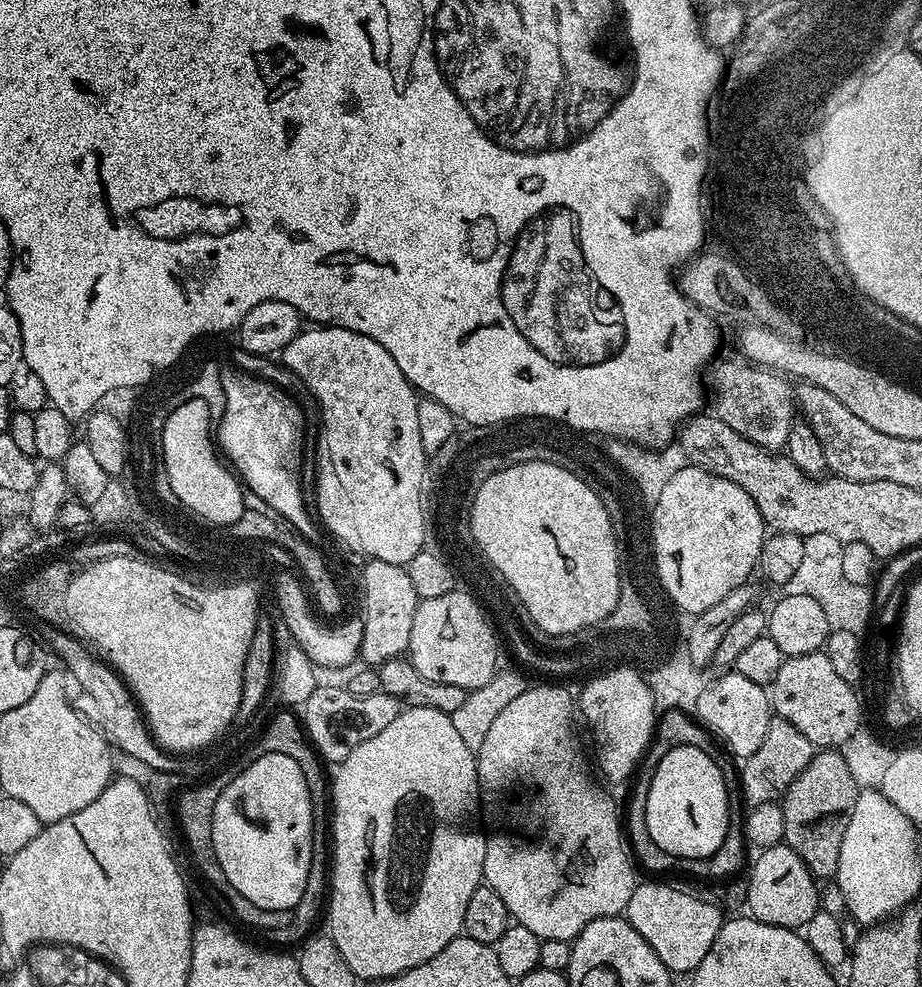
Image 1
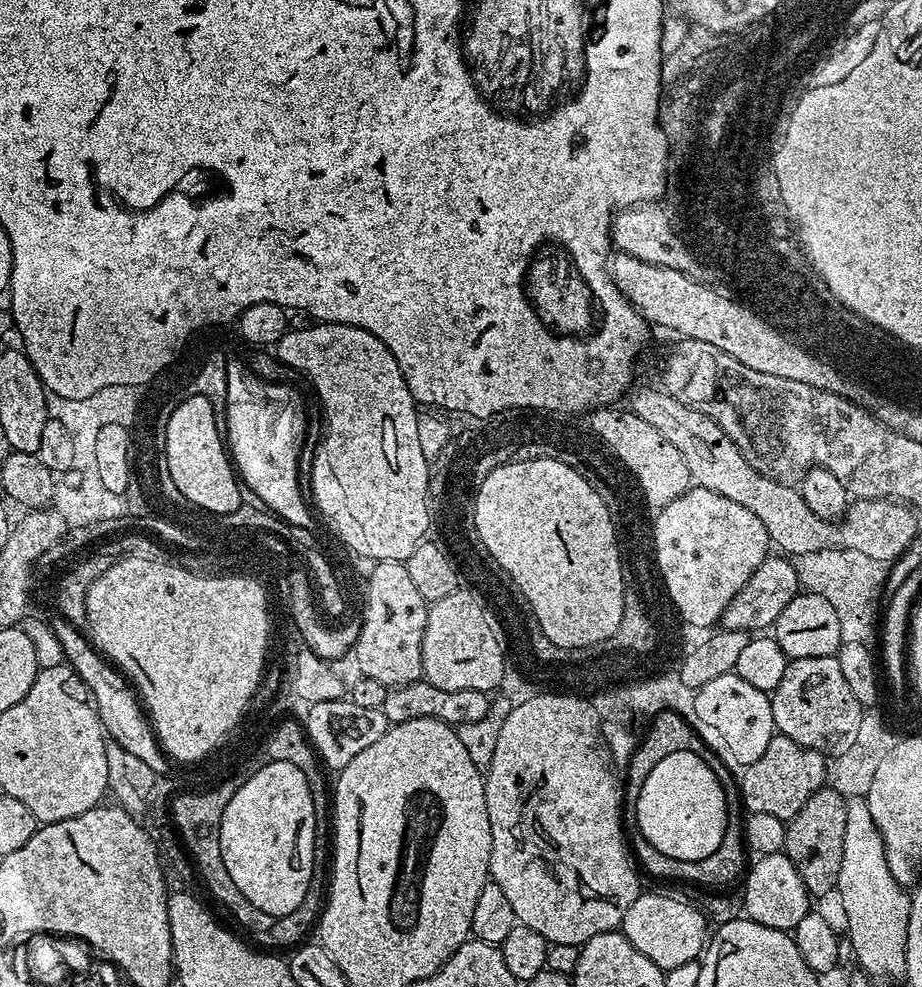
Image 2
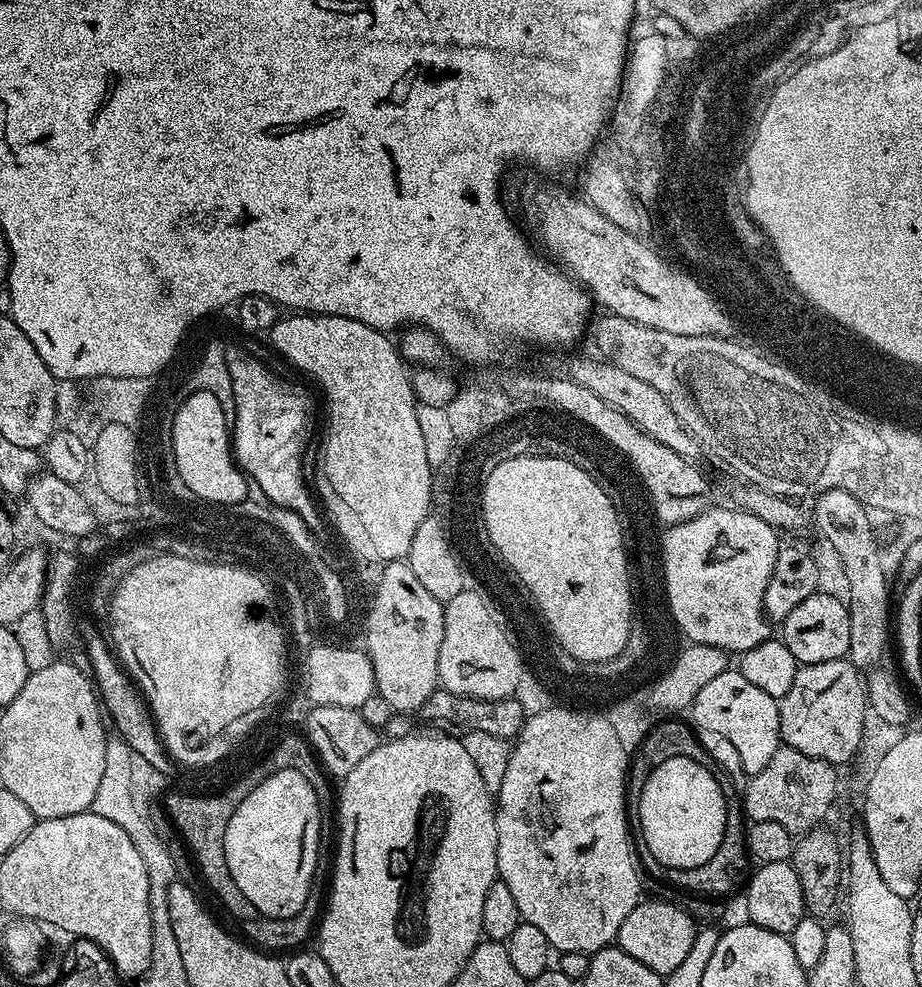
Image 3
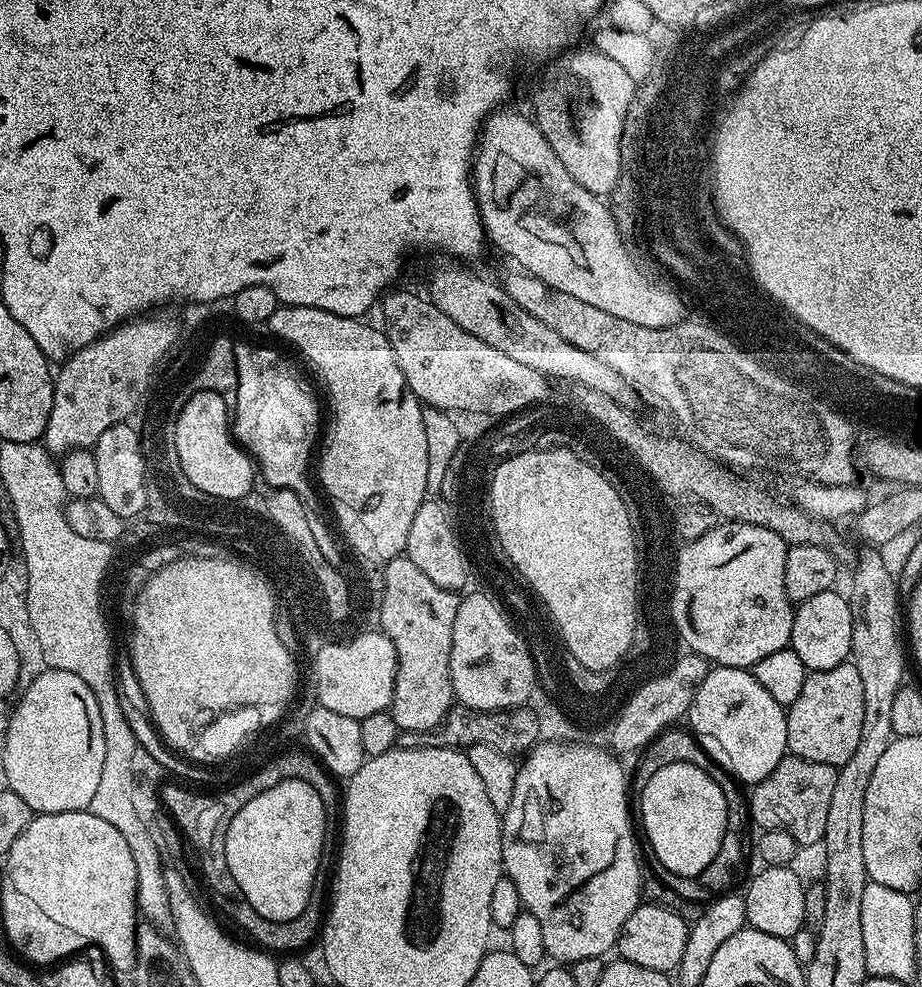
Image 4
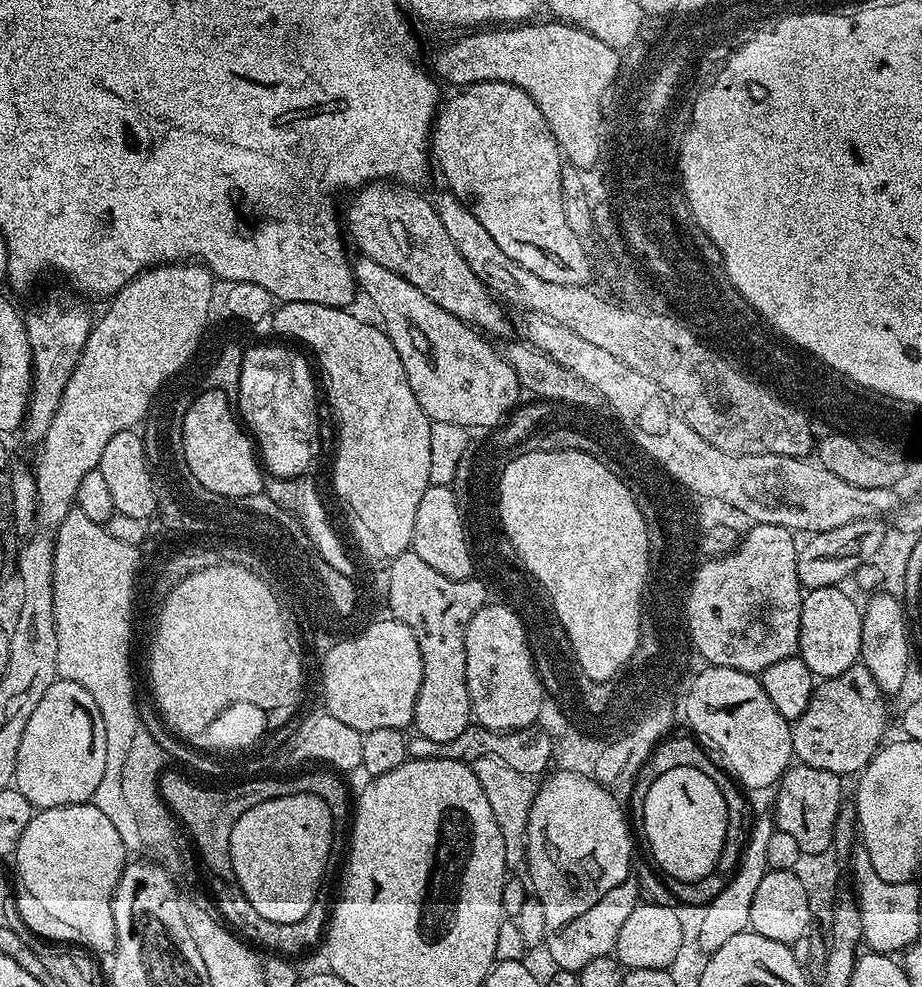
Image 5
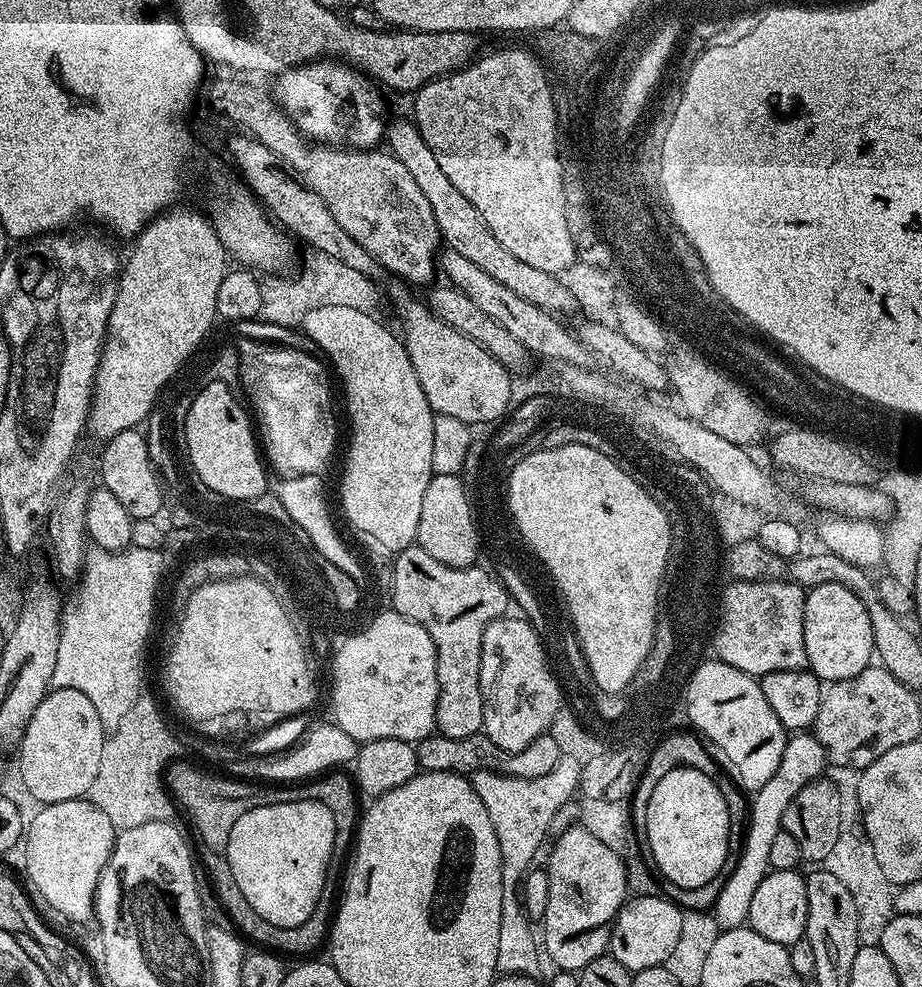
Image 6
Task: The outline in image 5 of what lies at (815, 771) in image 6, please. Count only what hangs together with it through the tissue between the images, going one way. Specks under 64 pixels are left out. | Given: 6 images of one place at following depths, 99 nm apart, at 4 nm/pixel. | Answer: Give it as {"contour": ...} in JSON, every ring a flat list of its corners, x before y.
{"contour":[[771,815,764,816,760,821,751,825,748,833,748,843,744,845,744,852,740,856,740,862,736,865,736,873,732,875,728,885,714,897,708,904,705,904,706,915,703,927,699,927,699,941,702,950,711,954,717,952,734,934,742,934,749,931,750,922,750,902,754,902,754,893,758,890,758,885,762,883,762,878,770,871,766,862,766,845,770,839,770,834,774,830,774,820]]}

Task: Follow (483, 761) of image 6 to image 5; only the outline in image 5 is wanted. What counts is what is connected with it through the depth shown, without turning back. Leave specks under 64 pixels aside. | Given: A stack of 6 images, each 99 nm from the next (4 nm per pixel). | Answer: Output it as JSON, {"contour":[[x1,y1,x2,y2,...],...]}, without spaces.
{"contour":[[473,723,458,738,453,738,451,742,430,742,430,738,419,734,413,735,408,741,408,754,414,760,429,760,430,758,450,758,451,760,463,760,471,762,478,758,487,756,497,756,506,766,511,766,513,770,518,770,518,774,526,774,533,778,539,777,539,770,545,766,548,757,548,737,540,731,517,731,514,730,510,737,507,732,495,732,482,725]]}

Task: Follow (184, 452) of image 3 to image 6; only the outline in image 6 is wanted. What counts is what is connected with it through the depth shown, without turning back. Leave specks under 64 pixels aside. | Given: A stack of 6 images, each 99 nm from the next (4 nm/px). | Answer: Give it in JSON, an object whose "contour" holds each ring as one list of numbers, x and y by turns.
{"contour":[[211,384,192,396,192,405,186,414,185,440,182,444,186,452,188,448,188,460,205,489,217,492,218,495,229,492,233,498,245,501,267,493,270,482,268,486,269,473,258,447,253,417,243,403,240,405,236,401,233,392,231,387]]}

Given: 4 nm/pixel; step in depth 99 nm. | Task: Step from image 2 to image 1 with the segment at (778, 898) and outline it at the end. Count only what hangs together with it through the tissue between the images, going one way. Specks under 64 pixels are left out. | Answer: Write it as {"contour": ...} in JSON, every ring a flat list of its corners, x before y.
{"contour":[[786,843,765,848,757,856,760,857,753,862,752,869,750,864,749,872,746,872,749,886,746,908,752,919,779,928,803,929,804,924,821,911,817,878,806,862]]}

